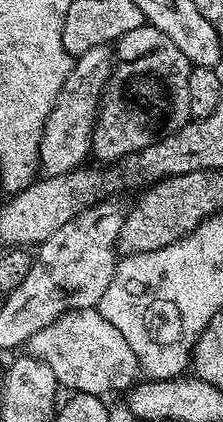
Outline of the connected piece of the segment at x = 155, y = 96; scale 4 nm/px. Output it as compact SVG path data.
M145 25L130 29L122 40L122 46L130 54L136 55L125 63L117 62L112 68L112 75L104 87L100 109L96 113L96 127L92 130L92 155L104 161L119 161L149 147L163 135L173 135L180 127L186 126L192 119L190 113L190 73L193 66L188 62L186 53L174 45L158 28Z

